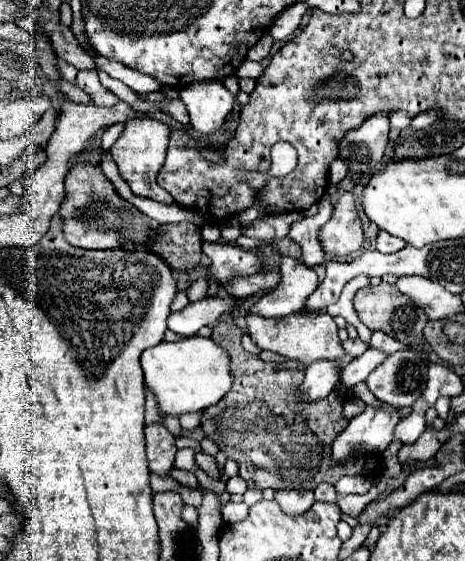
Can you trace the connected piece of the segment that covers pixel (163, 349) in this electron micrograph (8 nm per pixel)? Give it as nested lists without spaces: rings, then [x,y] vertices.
[[[199,335],[181,339],[177,343],[163,341],[145,349],[141,355],[141,365],[145,371],[145,385],[155,395],[163,415],[181,417],[183,413],[203,411],[209,405],[215,405],[231,389],[227,353],[211,339]]]

